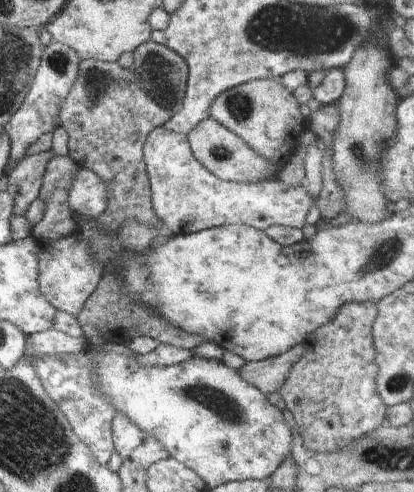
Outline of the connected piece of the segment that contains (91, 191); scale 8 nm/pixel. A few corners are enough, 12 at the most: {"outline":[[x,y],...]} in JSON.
{"outline":[[79,167],[65,195],[84,218],[106,210],[106,186]]}

